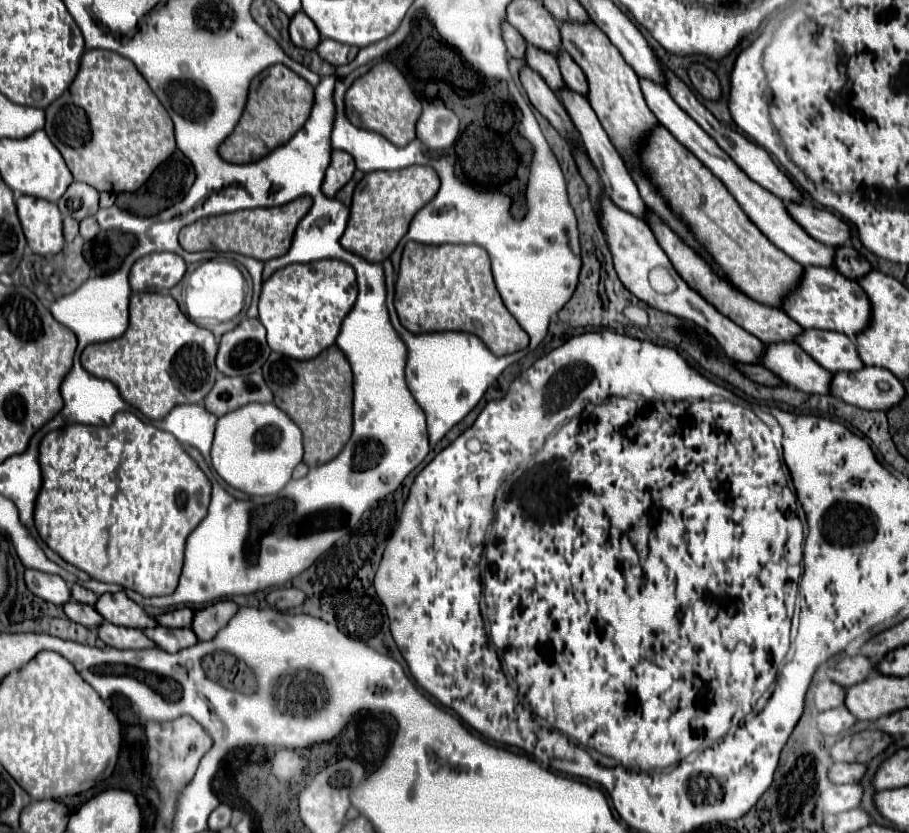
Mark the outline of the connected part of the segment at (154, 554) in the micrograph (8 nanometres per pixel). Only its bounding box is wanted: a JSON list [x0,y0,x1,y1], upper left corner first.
[35,412,211,598]

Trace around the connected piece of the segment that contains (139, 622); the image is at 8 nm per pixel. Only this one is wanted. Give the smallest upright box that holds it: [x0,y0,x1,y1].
[95,592,157,628]

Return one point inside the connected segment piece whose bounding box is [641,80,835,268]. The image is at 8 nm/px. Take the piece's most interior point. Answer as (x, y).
(767, 212)

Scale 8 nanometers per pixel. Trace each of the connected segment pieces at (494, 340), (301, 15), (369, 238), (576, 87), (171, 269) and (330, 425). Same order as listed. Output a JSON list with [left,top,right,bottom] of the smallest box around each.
[[395,242,529,356],[289,12,321,50],[341,166,439,262],[559,52,587,96],[129,252,185,292],[263,346,353,466]]

